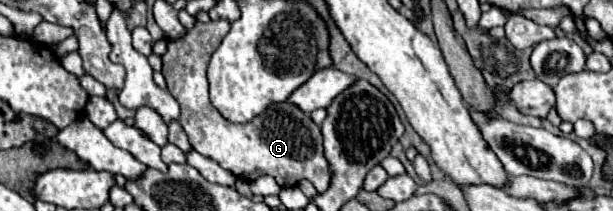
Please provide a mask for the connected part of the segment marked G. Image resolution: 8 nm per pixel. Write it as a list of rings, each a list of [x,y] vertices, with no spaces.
[[[224,19],[196,23],[194,29],[188,31],[182,39],[168,41],[168,49],[162,55],[164,61],[162,75],[168,83],[168,91],[180,103],[182,109],[180,121],[192,149],[196,149],[200,155],[216,161],[220,167],[228,169],[230,173],[246,181],[252,181],[258,175],[270,175],[278,181],[280,187],[294,187],[298,185],[298,181],[308,179],[318,189],[318,193],[324,193],[330,183],[330,169],[322,151],[320,127],[296,105],[292,103],[274,105],[266,109],[266,113],[242,125],[226,121],[212,107],[208,99],[206,67],[212,53],[218,49],[224,35],[228,33],[228,27],[230,23]]]

